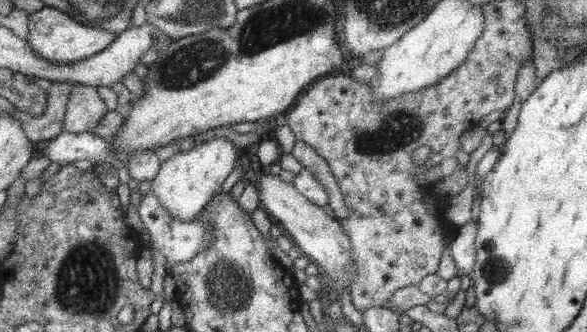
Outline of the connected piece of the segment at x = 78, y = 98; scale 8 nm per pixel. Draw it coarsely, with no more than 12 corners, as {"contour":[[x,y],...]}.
{"contour":[[74,85],[61,130],[91,132],[106,111],[95,87]]}

